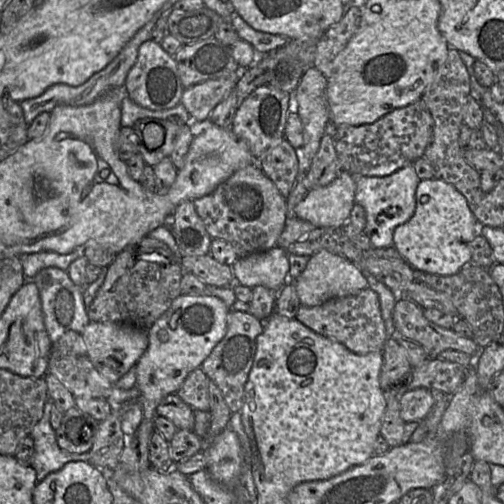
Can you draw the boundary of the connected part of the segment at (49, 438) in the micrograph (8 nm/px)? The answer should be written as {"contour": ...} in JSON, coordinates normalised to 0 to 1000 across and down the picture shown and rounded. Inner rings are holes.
{"contour":[[[103,794],[87,802],[85,823],[58,861],[67,877],[63,927],[71,937],[71,960],[89,944],[119,933],[131,919],[177,915],[177,897],[153,901],[121,891],[111,877],[111,855],[99,841]]]}

